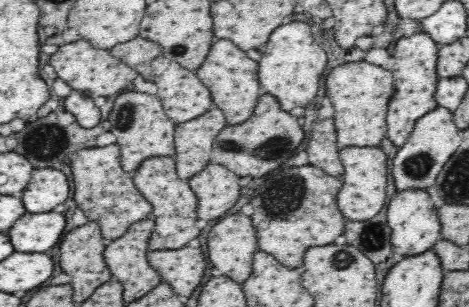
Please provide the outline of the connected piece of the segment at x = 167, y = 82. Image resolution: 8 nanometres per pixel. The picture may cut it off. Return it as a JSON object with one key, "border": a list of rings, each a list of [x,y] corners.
{"border":[[[172,62],[164,74],[156,76],[154,84],[158,86],[157,94],[160,96],[160,102],[162,102],[162,106],[164,106],[168,118],[170,118],[175,125],[188,122],[188,120],[192,120],[192,118],[198,118],[198,116],[202,116],[204,112],[208,112],[208,110],[212,108],[212,100],[210,100],[208,88],[196,78],[194,72],[182,68],[182,66],[176,64],[176,62]]]}

